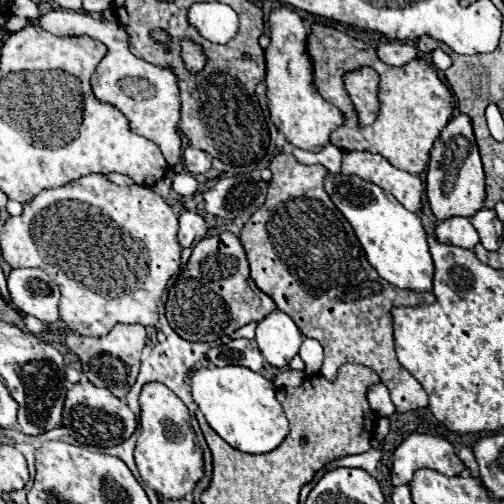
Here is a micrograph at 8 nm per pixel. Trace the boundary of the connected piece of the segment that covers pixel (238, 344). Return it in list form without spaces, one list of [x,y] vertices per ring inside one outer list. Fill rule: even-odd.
[[[232,339],[230,343],[222,343],[218,347],[212,347],[206,357],[212,361],[212,365],[224,367],[224,365],[244,365],[252,371],[262,371],[264,357],[260,355],[260,349],[252,345],[248,339]]]

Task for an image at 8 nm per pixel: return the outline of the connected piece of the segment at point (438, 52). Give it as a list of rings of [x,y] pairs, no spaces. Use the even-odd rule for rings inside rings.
[[[436,49],[432,53],[432,62],[436,69],[445,71],[452,65],[451,58],[441,49]]]

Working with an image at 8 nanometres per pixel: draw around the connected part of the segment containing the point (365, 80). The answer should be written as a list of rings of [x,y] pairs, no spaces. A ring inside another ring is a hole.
[[[360,67],[344,73],[344,87],[354,103],[360,127],[372,125],[378,117],[380,111],[378,83],[380,75],[372,67]]]

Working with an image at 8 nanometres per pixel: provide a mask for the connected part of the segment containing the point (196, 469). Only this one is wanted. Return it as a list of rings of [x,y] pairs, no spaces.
[[[146,383],[140,393],[140,409],[140,437],[134,449],[140,477],[162,499],[182,499],[192,493],[204,477],[202,447],[190,425],[188,407],[162,383]]]

